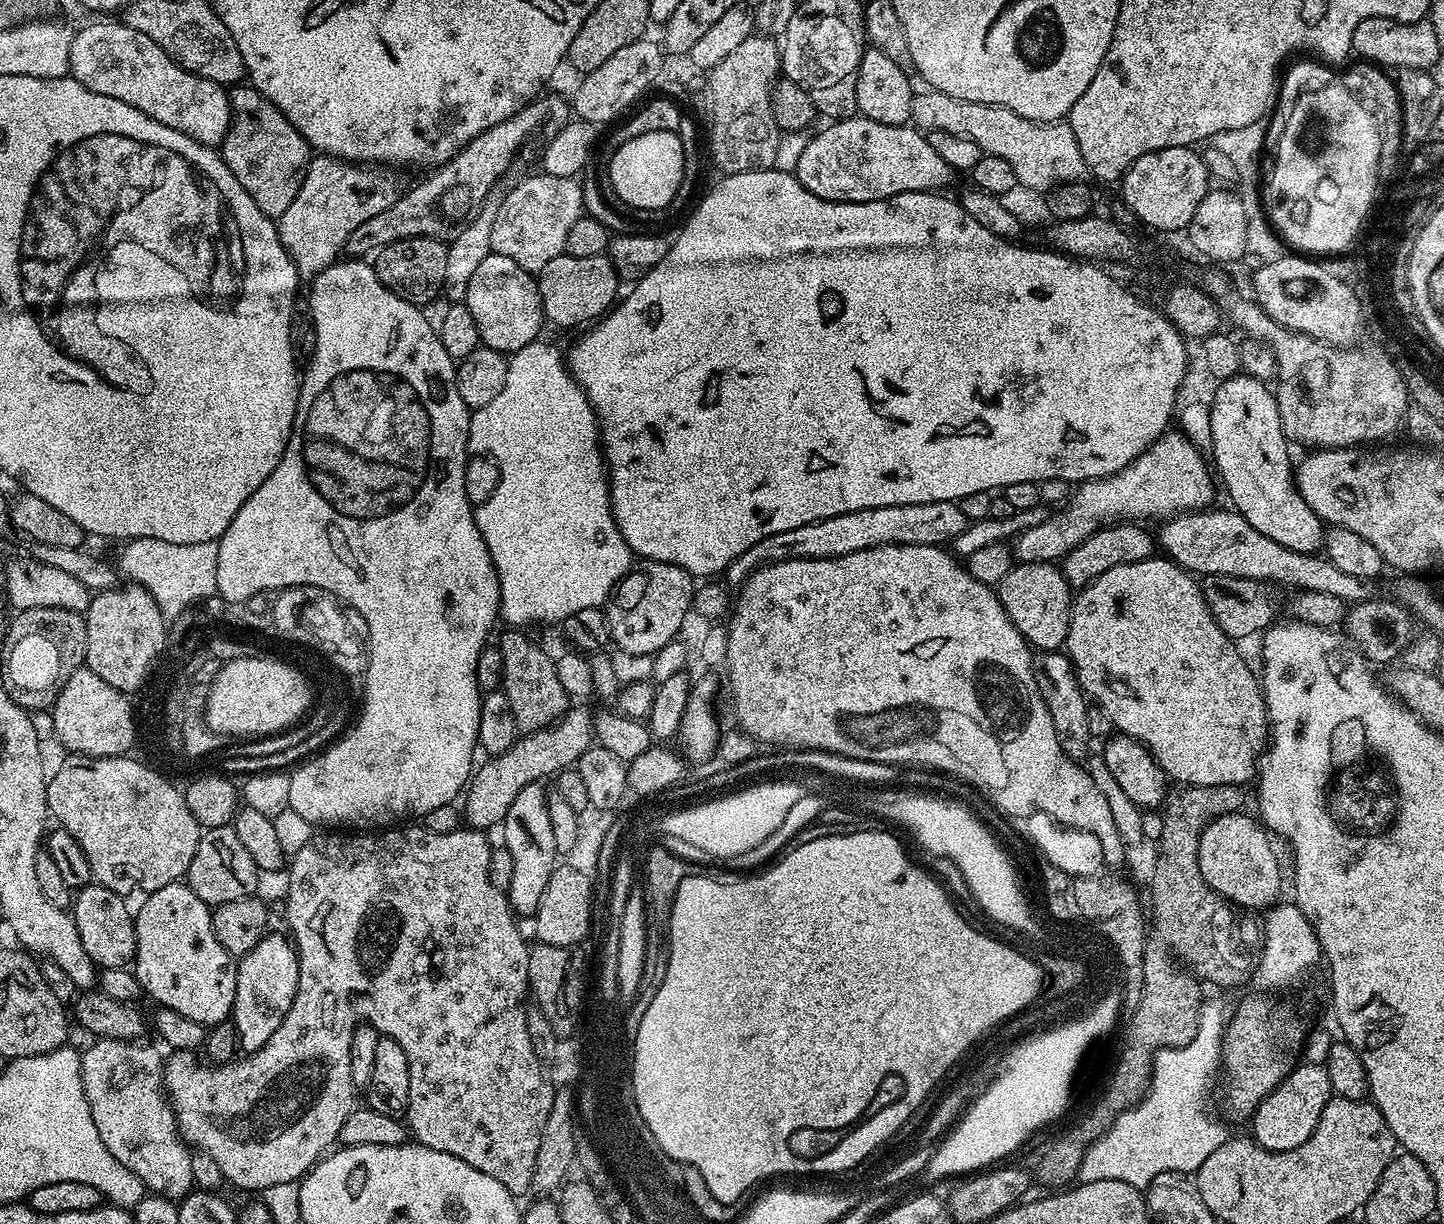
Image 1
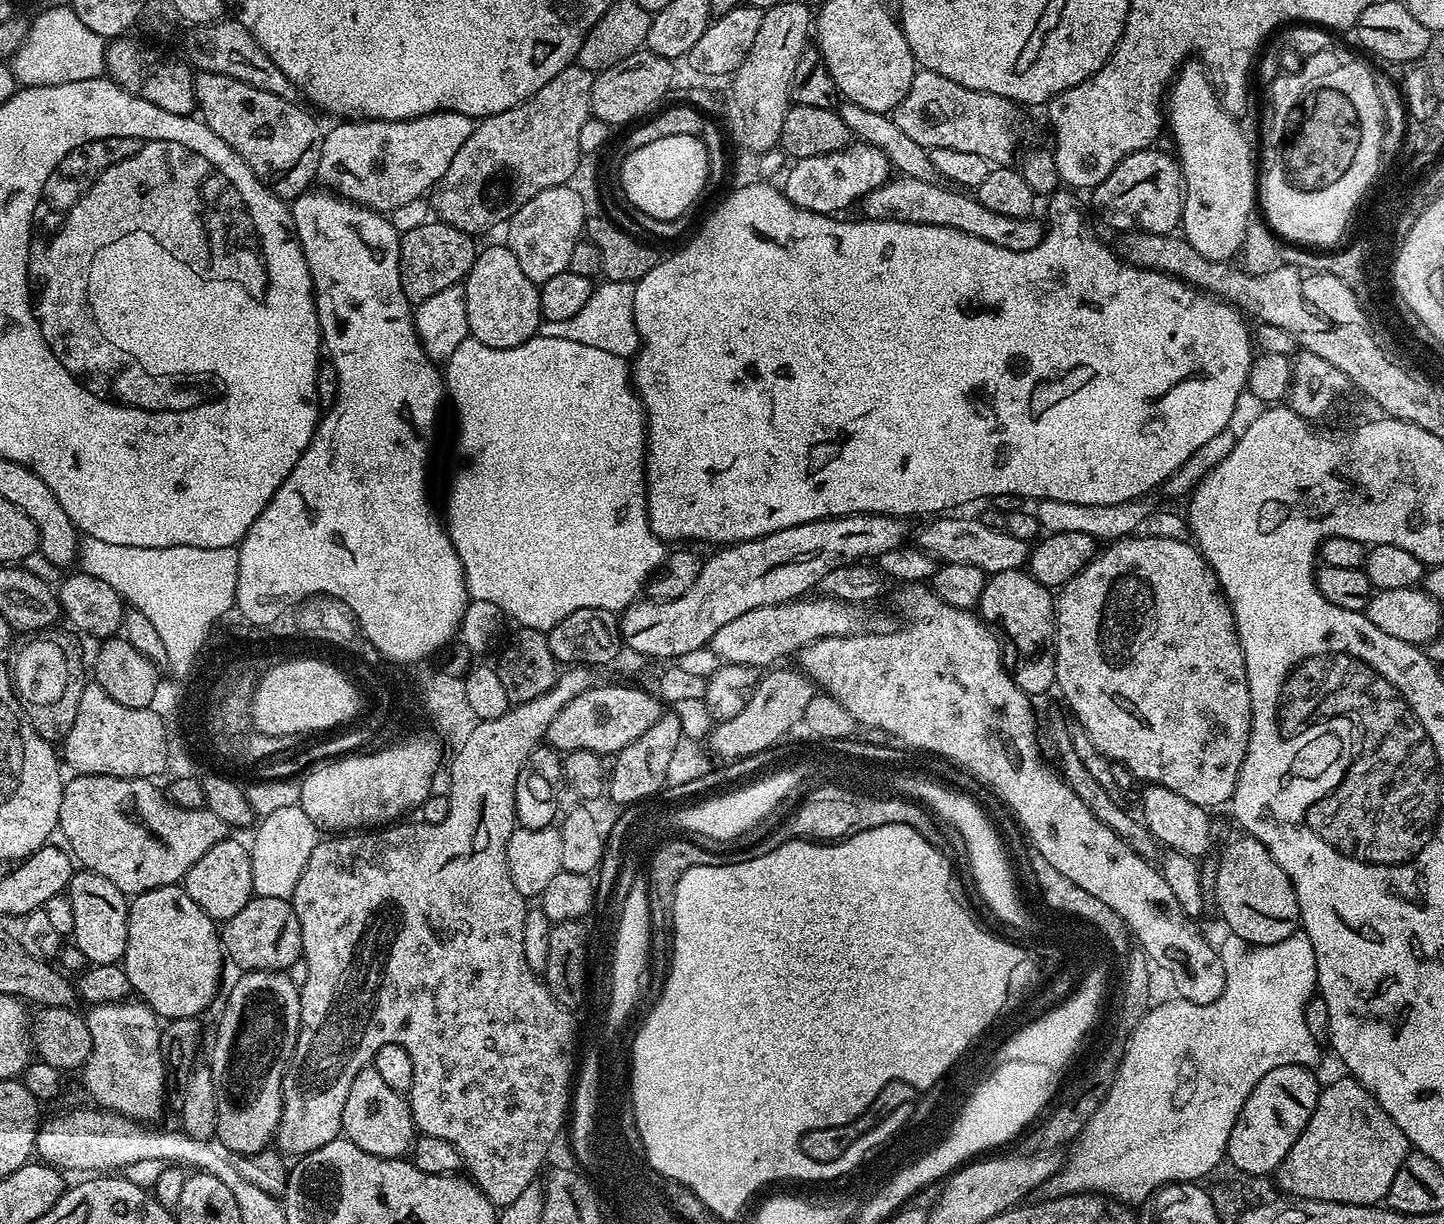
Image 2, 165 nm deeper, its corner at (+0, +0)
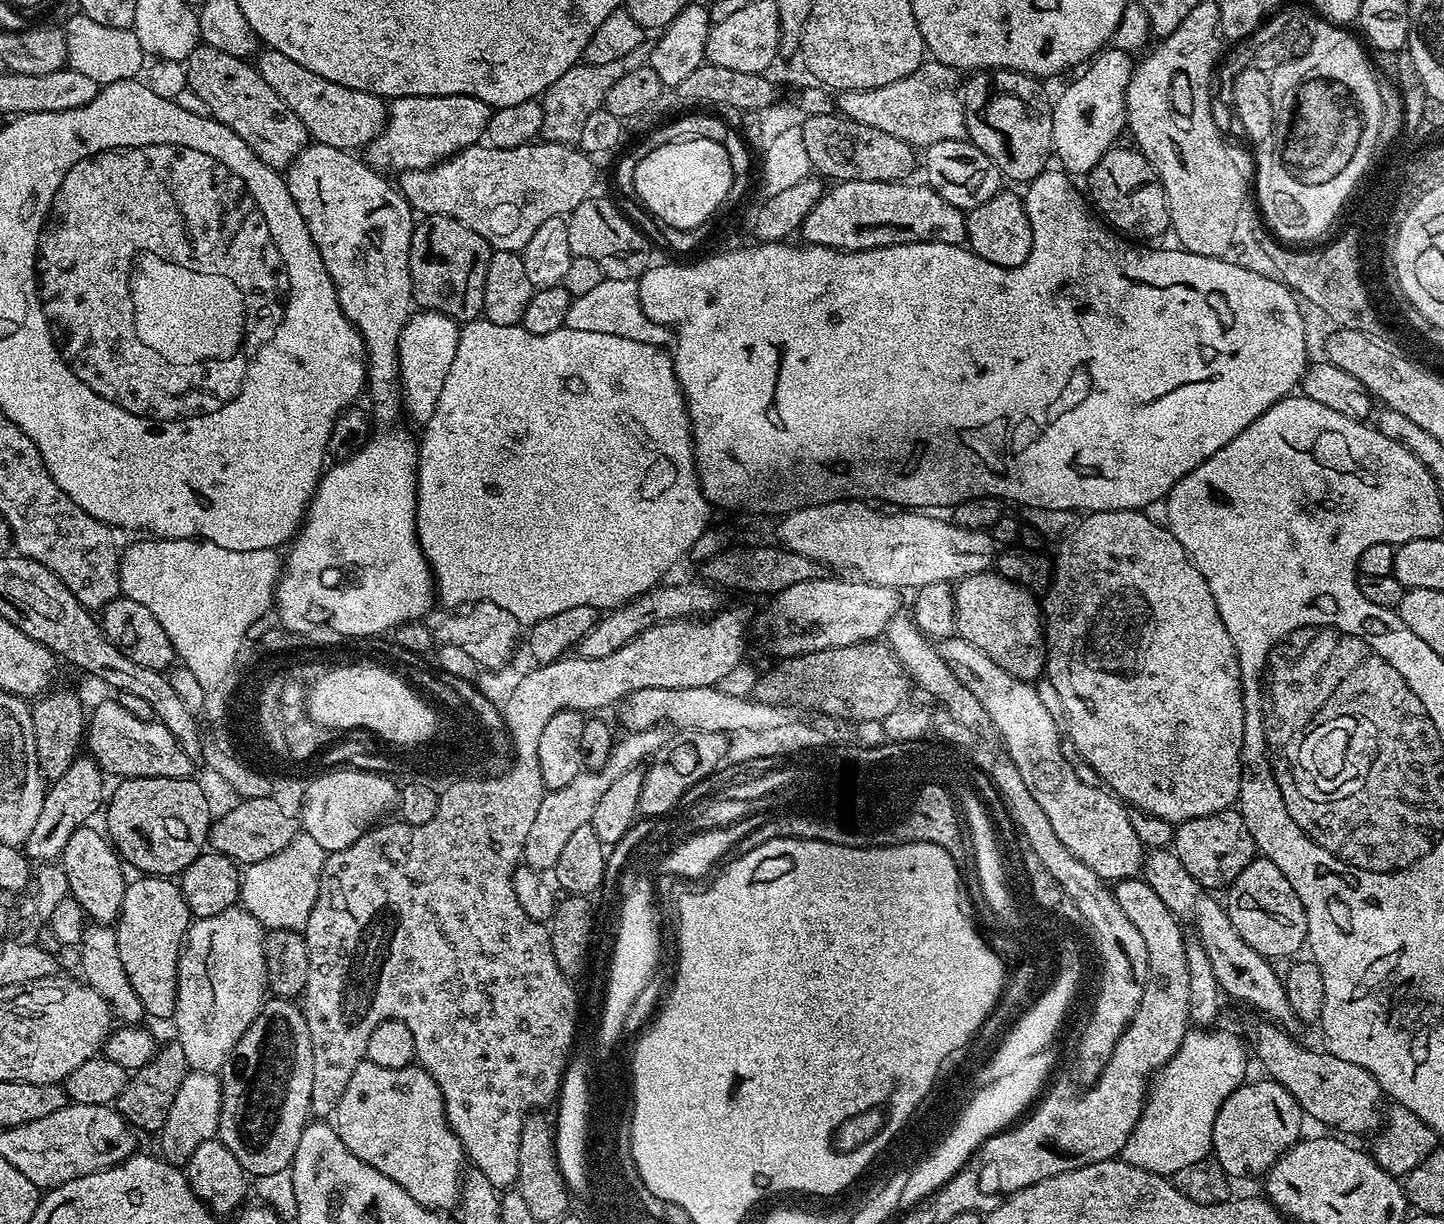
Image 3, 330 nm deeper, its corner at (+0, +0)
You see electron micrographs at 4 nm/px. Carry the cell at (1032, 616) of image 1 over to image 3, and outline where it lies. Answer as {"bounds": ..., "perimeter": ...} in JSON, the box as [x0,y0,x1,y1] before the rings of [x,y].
{"bounds":[955,570,1048,682],"perimeter":[[[995,570],[967,576],[955,585],[956,631],[966,642],[974,642],[1006,674],[1035,682],[1045,675],[1048,662],[1046,629],[1037,597],[1020,584],[1002,578]]]}

